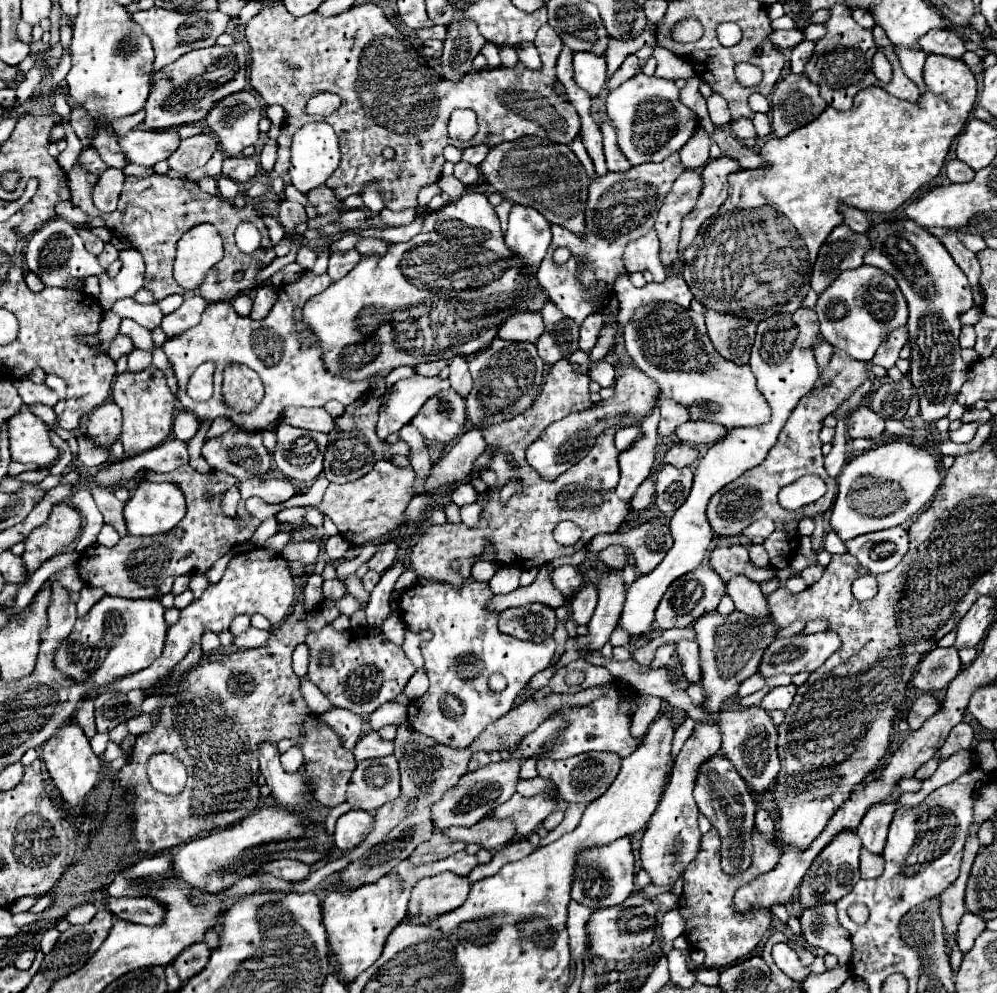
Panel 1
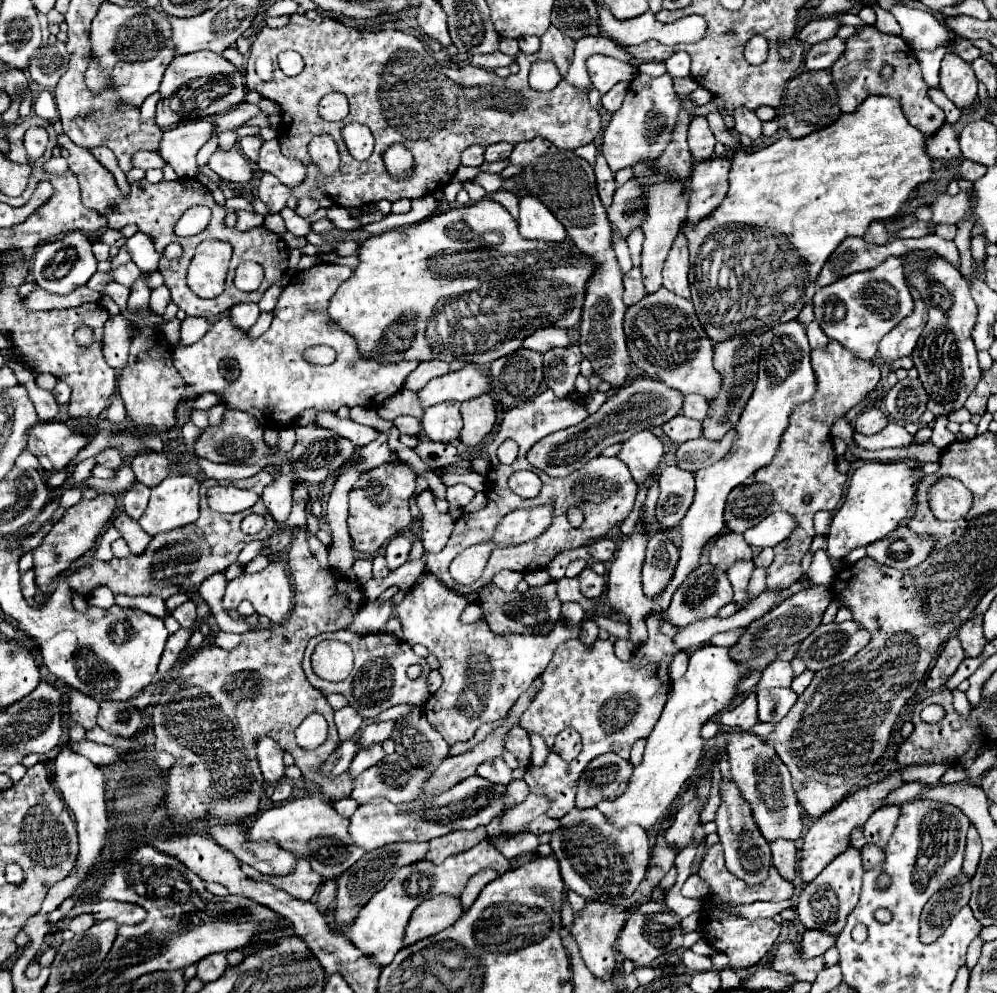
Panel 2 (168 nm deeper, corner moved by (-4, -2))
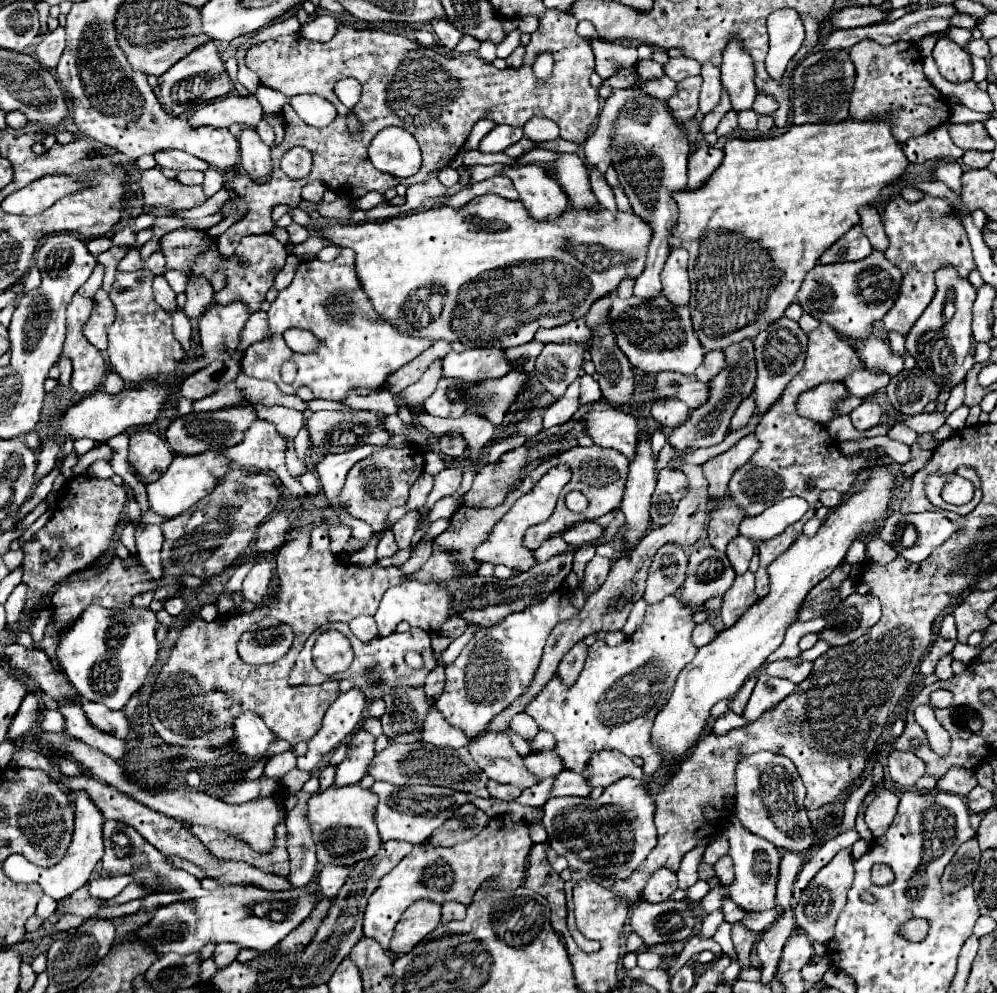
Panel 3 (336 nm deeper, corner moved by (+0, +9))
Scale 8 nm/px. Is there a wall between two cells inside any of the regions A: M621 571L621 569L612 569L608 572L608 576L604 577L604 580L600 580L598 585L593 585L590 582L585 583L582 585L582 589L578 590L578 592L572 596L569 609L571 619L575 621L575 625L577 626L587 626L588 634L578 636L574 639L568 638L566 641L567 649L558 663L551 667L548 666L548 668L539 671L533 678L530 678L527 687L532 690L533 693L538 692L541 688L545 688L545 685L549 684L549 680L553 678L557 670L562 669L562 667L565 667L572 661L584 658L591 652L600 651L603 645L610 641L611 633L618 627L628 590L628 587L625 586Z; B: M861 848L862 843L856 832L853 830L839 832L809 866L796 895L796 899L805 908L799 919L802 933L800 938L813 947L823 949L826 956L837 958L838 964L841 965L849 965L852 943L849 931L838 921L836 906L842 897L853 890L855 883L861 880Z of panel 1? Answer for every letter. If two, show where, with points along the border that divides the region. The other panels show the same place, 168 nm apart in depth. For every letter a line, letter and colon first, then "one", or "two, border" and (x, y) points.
A: two, border (596, 585), (596, 605), (587, 625)
B: two, border (836, 905), (829, 902), (805, 909)

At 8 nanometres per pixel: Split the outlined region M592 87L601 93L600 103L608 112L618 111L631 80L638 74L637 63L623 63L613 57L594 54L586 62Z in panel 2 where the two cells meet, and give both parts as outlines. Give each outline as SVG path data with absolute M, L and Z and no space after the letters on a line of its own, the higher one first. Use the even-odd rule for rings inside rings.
M594 54L586 62L592 87L601 95L611 90L619 81L631 82L638 74L637 63L623 63L613 57Z
M619 81L619 83L615 84L614 87L607 91L607 93L604 93L600 99L602 107L608 112L614 113L614 111L618 111L621 104L623 104L623 100L625 100L629 85L630 82L627 81Z

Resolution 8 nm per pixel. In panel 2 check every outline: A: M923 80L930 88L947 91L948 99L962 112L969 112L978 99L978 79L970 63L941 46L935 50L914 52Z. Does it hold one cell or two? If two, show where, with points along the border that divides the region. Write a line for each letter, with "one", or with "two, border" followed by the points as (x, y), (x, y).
A: two, border (949, 51), (942, 57), (940, 62), (937, 76), (939, 87)

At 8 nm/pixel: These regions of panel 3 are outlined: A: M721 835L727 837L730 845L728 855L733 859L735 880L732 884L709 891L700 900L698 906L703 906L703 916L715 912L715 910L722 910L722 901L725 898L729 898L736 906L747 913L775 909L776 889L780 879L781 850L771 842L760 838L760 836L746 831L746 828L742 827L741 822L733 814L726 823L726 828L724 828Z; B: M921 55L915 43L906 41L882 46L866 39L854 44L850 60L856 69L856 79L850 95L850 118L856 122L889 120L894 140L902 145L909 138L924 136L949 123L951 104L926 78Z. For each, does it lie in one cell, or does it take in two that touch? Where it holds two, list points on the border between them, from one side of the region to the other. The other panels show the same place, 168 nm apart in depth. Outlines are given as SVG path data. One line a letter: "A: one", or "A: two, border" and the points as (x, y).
A: one
B: one

